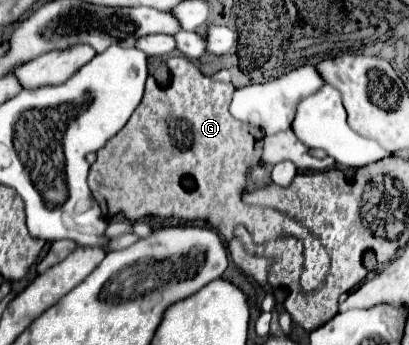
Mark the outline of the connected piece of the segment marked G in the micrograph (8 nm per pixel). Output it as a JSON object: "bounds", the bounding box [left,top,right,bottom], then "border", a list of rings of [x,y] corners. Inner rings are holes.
{"bounds":[88,57,330,291],"border":[[[170,57],[168,69],[172,75],[172,81],[168,85],[158,85],[154,77],[148,79],[146,95],[142,103],[138,105],[138,111],[130,117],[126,127],[106,143],[106,147],[98,153],[96,163],[90,167],[88,185],[92,195],[98,199],[102,213],[106,217],[114,217],[116,213],[122,213],[126,219],[140,219],[146,215],[160,215],[160,217],[178,217],[178,219],[204,219],[210,221],[214,229],[218,229],[226,241],[232,239],[232,231],[236,225],[244,225],[256,243],[266,243],[280,233],[294,233],[296,237],[304,239],[306,243],[306,265],[302,271],[302,287],[304,291],[314,291],[322,285],[328,269],[330,269],[330,255],[320,245],[316,237],[312,237],[300,223],[290,221],[282,213],[264,207],[250,207],[242,203],[240,195],[246,187],[246,173],[252,165],[260,163],[262,147],[256,151],[256,137],[250,133],[250,125],[234,119],[230,115],[230,101],[232,91],[236,87],[232,83],[214,81],[188,61],[186,57]]]}

